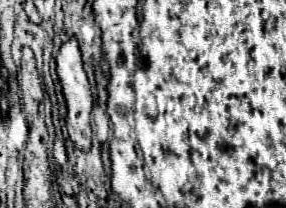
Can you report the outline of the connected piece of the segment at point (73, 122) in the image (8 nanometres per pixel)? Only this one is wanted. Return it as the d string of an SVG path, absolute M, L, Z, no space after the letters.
M74 36L62 44L56 56L56 64L58 64L56 70L62 82L66 106L68 106L68 116L66 116L68 134L80 150L88 150L92 142L90 114L92 114L94 98L92 98L88 76L82 66L80 44Z

